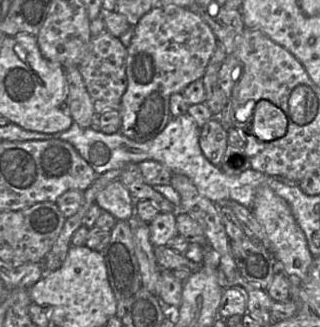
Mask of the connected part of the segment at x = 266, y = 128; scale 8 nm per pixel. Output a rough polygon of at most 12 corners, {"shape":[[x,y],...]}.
{"shape":[[268,100],[255,103],[251,131],[261,141],[283,137],[284,112]]}

